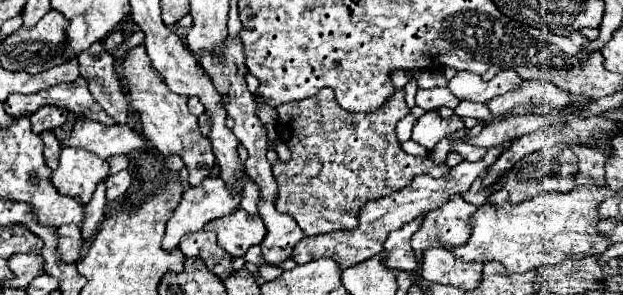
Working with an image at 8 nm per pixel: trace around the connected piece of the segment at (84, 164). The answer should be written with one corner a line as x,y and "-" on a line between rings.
68,148
60,154
58,170
50,174
52,186
64,194
76,198
80,204
88,204
98,182
108,174
108,164
104,158
96,158
96,154
88,154
88,150

